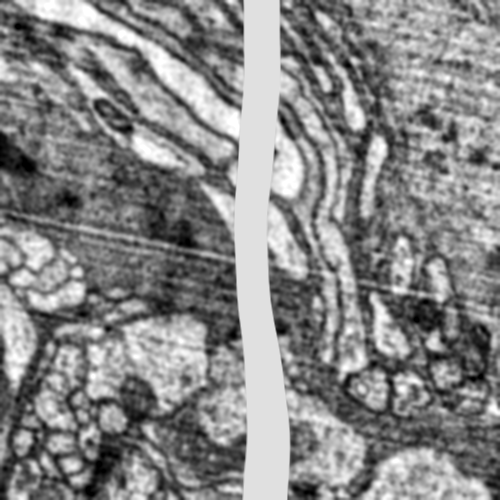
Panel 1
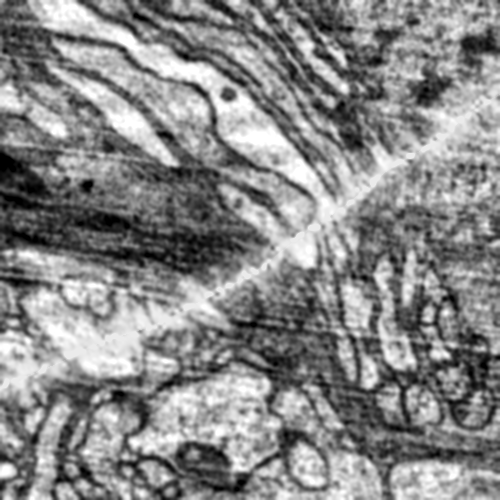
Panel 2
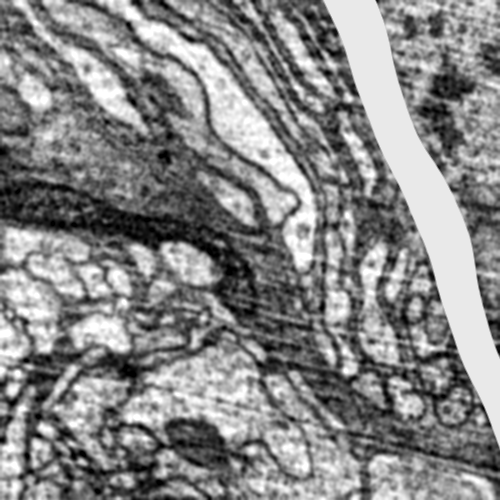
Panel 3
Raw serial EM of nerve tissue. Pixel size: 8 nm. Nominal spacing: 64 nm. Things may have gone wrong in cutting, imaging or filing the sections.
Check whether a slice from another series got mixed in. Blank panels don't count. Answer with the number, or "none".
none

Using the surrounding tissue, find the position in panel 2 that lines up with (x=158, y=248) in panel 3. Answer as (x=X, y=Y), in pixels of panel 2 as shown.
(x=184, y=262)

